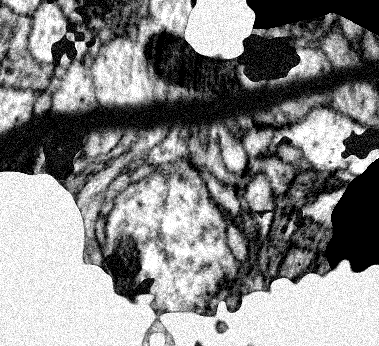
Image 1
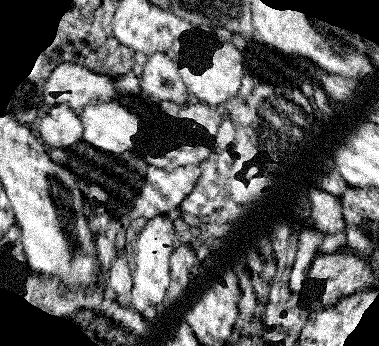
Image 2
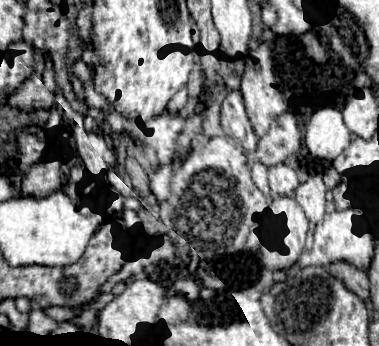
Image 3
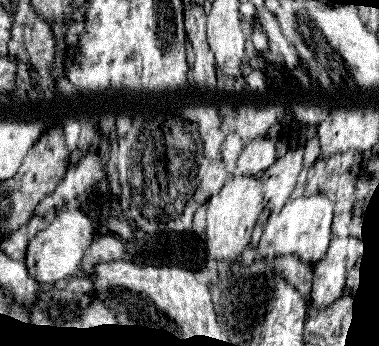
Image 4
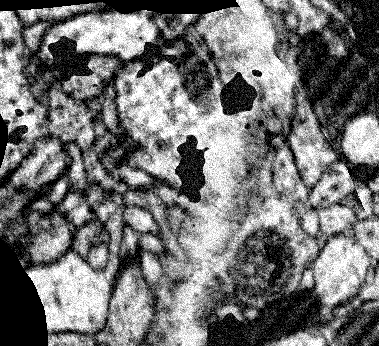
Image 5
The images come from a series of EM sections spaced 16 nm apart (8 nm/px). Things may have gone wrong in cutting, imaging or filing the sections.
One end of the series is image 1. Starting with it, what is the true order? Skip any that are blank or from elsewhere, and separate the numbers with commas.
1, 4, 3, 5, 2

